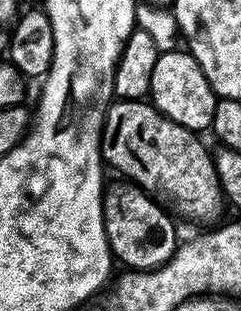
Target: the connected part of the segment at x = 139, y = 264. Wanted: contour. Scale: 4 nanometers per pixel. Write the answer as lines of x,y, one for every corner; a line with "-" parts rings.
130,181
118,182
112,187
110,184
103,192
103,220
105,221
105,233
111,246
112,256
118,262
120,259
124,263
122,265
124,268
133,271
154,271
157,267
164,267
175,256
177,238
175,239
174,221
176,222
176,220
170,214
167,216
162,211
164,208
142,187
136,187

